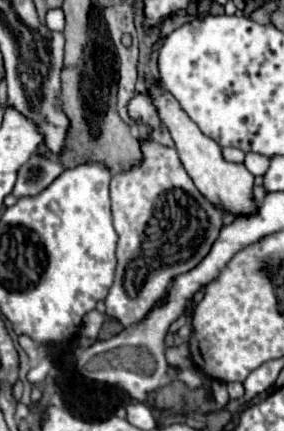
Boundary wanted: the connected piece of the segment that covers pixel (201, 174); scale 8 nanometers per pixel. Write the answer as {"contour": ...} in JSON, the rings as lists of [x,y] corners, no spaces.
{"contour":[[[155,89],[153,93],[159,93],[159,115],[163,117],[163,123],[167,125],[177,153],[181,157],[181,163],[185,167],[185,171],[189,173],[189,177],[193,179],[195,187],[201,191],[201,195],[213,203],[217,209],[221,209],[223,213],[231,213],[235,217],[239,215],[255,215],[257,213],[257,203],[247,203],[247,187],[253,187],[253,177],[251,173],[247,173],[245,165],[237,165],[237,163],[229,163],[223,159],[221,155],[221,147],[209,139],[207,135],[201,133],[201,129],[187,117],[187,113],[181,109],[181,105],[175,101],[175,97],[167,91],[159,91]]]}

